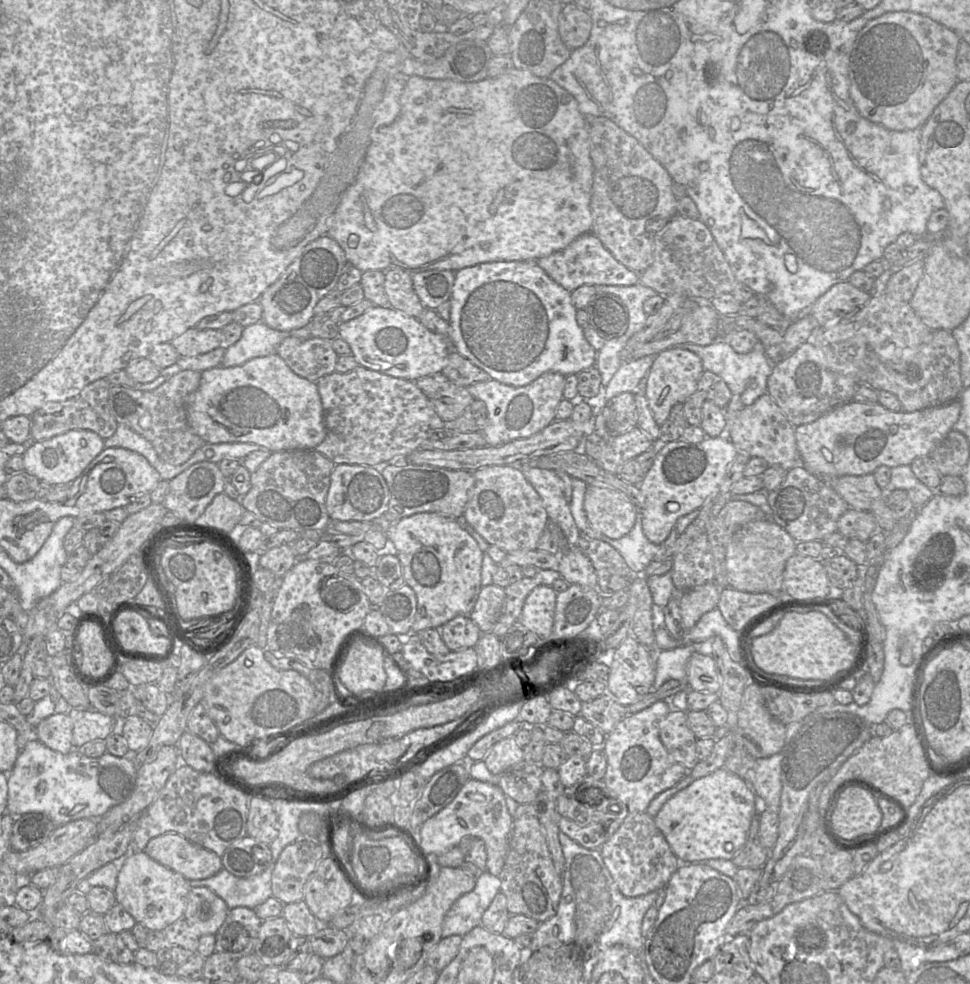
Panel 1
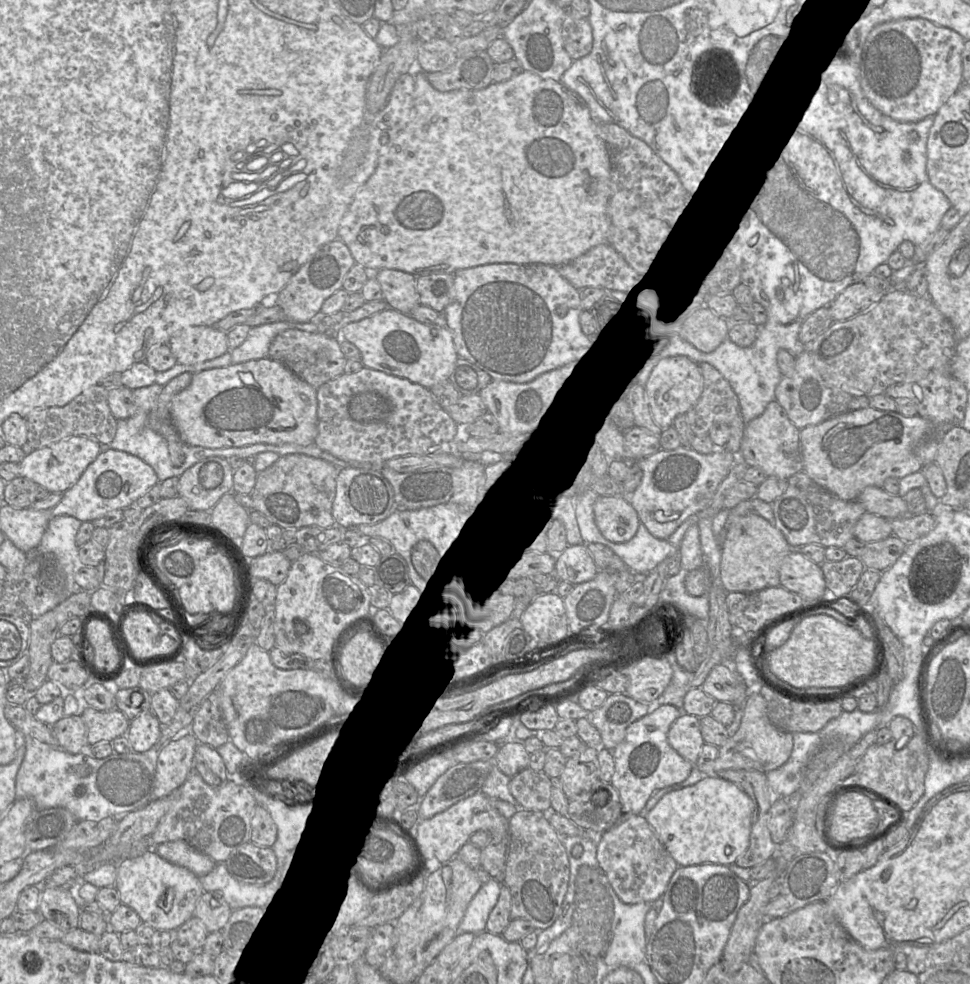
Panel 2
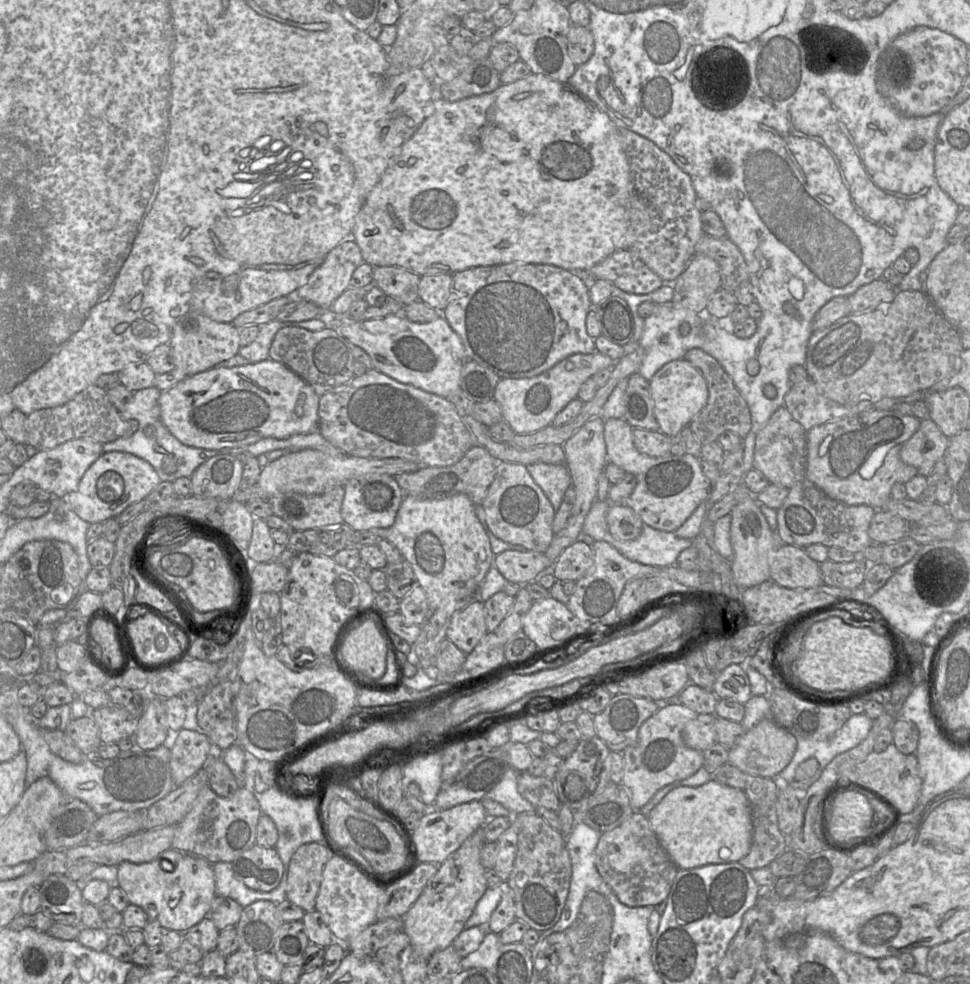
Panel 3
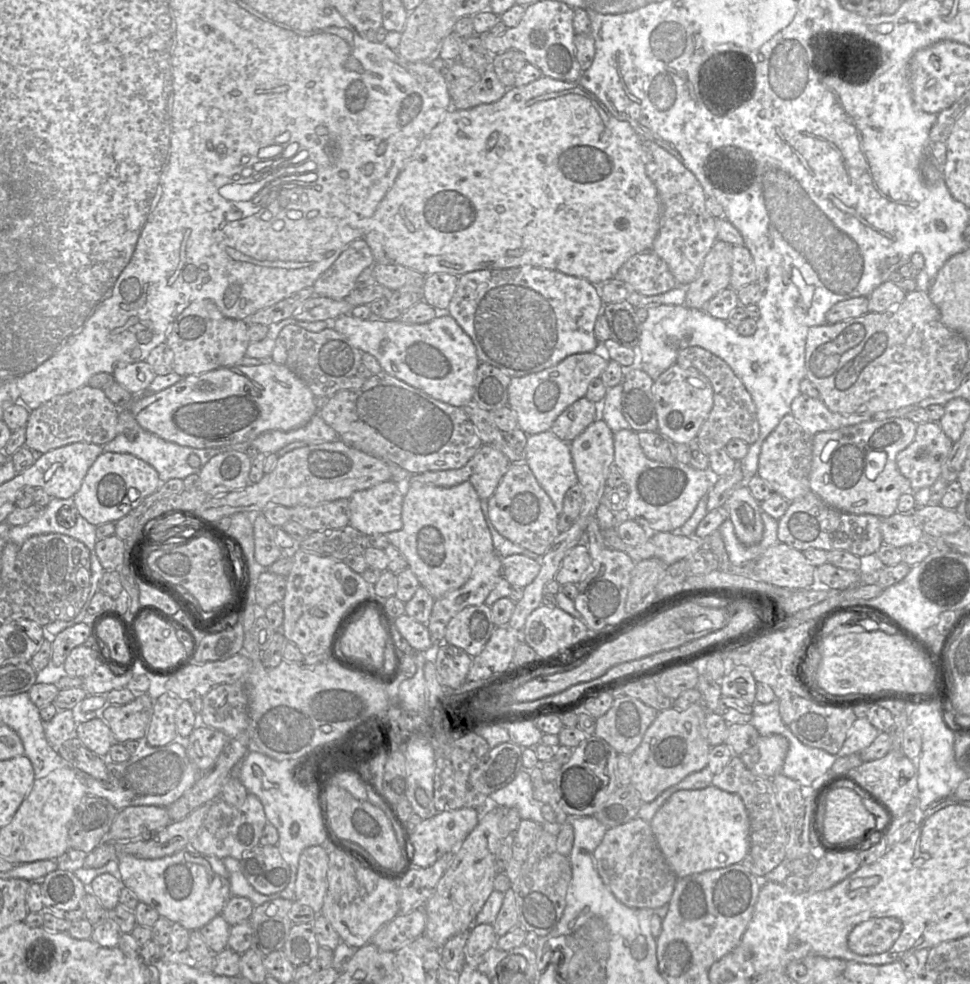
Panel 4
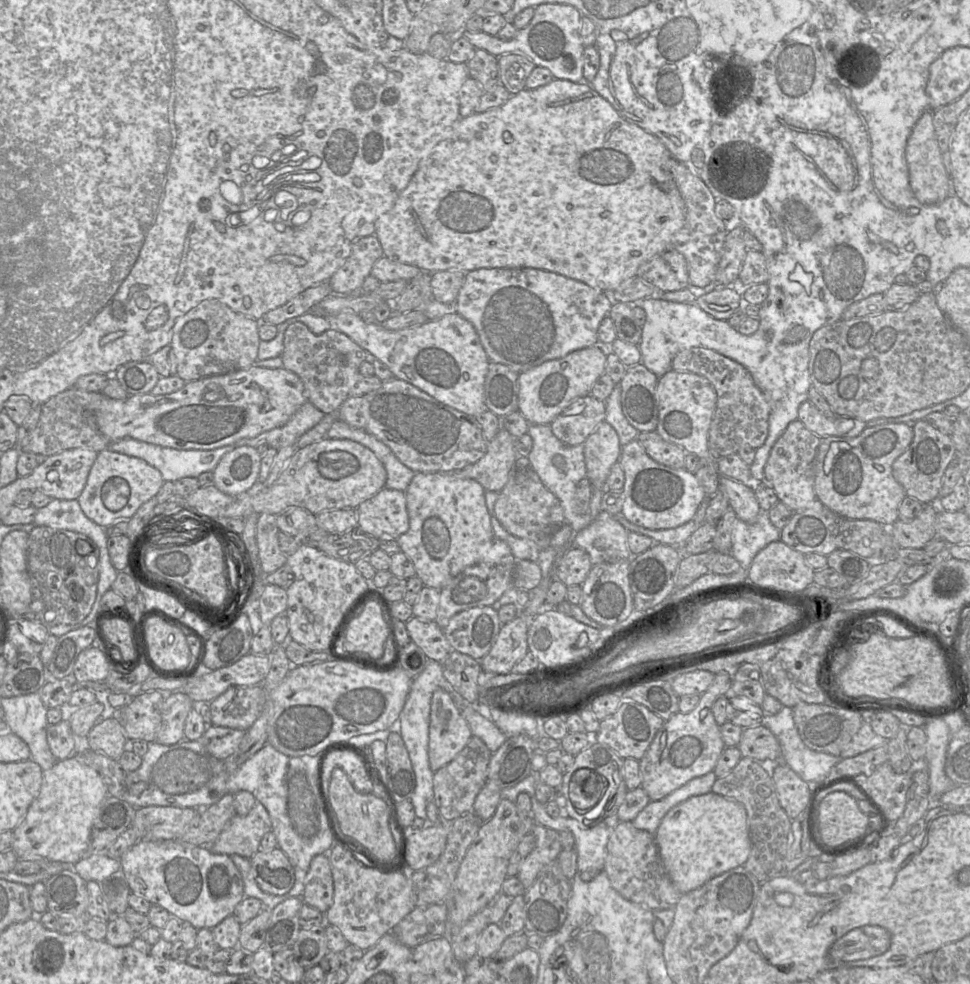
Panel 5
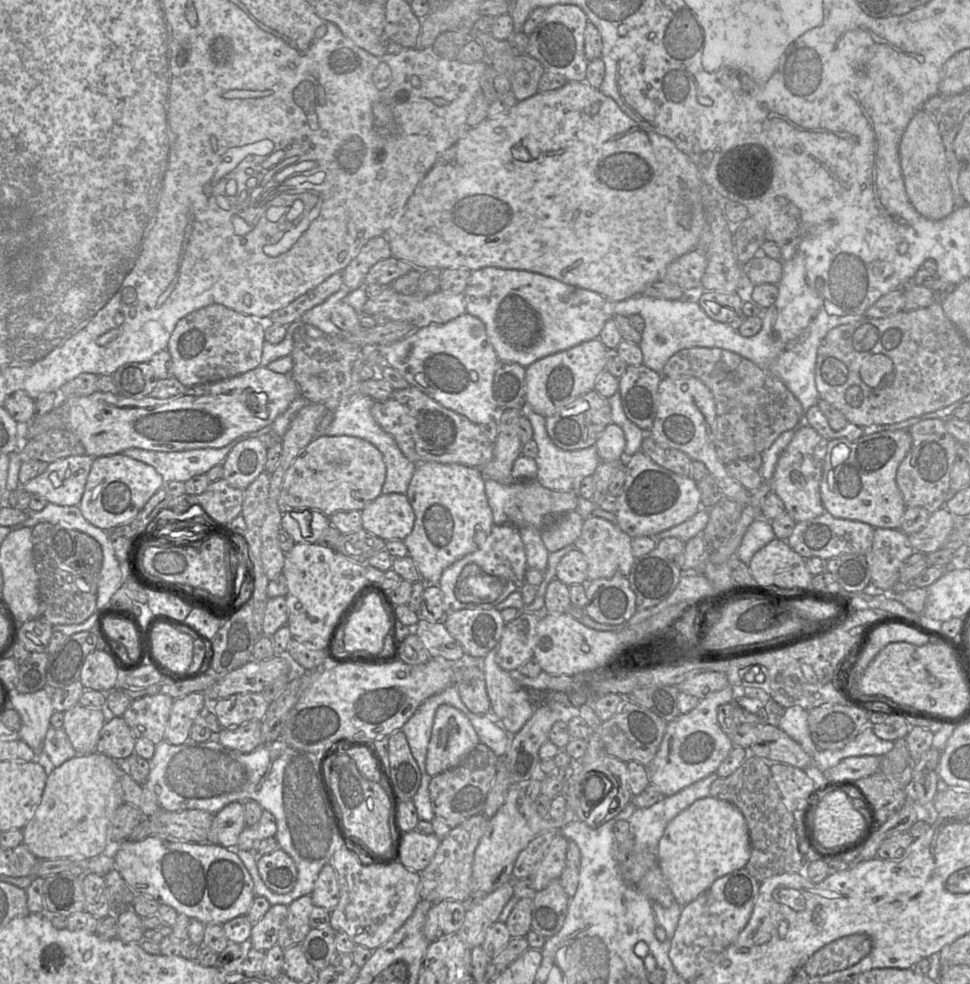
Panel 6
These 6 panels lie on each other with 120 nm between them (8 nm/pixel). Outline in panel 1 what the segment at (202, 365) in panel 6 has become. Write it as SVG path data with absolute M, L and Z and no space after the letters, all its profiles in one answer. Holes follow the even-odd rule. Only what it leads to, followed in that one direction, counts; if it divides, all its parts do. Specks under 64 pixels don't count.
M191 328L171 341L180 357L196 357L220 347L219 330Z

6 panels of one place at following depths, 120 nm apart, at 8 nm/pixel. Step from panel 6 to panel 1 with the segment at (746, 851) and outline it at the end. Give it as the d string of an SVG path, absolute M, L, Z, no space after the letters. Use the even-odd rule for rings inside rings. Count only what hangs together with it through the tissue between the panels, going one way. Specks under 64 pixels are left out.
M724 767L693 781L670 797L654 822L681 864L708 859L732 860L744 846L758 799L751 786Z

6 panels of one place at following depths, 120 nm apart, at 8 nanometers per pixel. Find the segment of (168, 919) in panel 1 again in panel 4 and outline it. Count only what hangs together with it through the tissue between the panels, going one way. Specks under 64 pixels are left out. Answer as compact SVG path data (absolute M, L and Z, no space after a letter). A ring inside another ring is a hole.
M186 848L173 855L144 859L131 855L117 856L121 880L139 900L150 905L161 917L178 923L188 931L199 930L221 914L232 896L229 873L223 861Z

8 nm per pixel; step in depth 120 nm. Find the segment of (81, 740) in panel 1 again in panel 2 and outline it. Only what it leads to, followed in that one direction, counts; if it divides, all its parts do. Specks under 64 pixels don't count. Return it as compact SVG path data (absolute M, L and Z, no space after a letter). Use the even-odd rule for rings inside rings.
M87 707L81 718L87 727L89 745L111 742L121 735L126 735L130 724L130 720L118 708L100 711Z

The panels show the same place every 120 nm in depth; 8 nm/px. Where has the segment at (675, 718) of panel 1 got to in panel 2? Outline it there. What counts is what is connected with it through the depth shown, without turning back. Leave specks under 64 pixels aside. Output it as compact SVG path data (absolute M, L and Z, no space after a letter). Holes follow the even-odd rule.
M681 710L681 716L671 725L667 740L670 746L684 759L696 766L705 744L700 731L700 718Z

